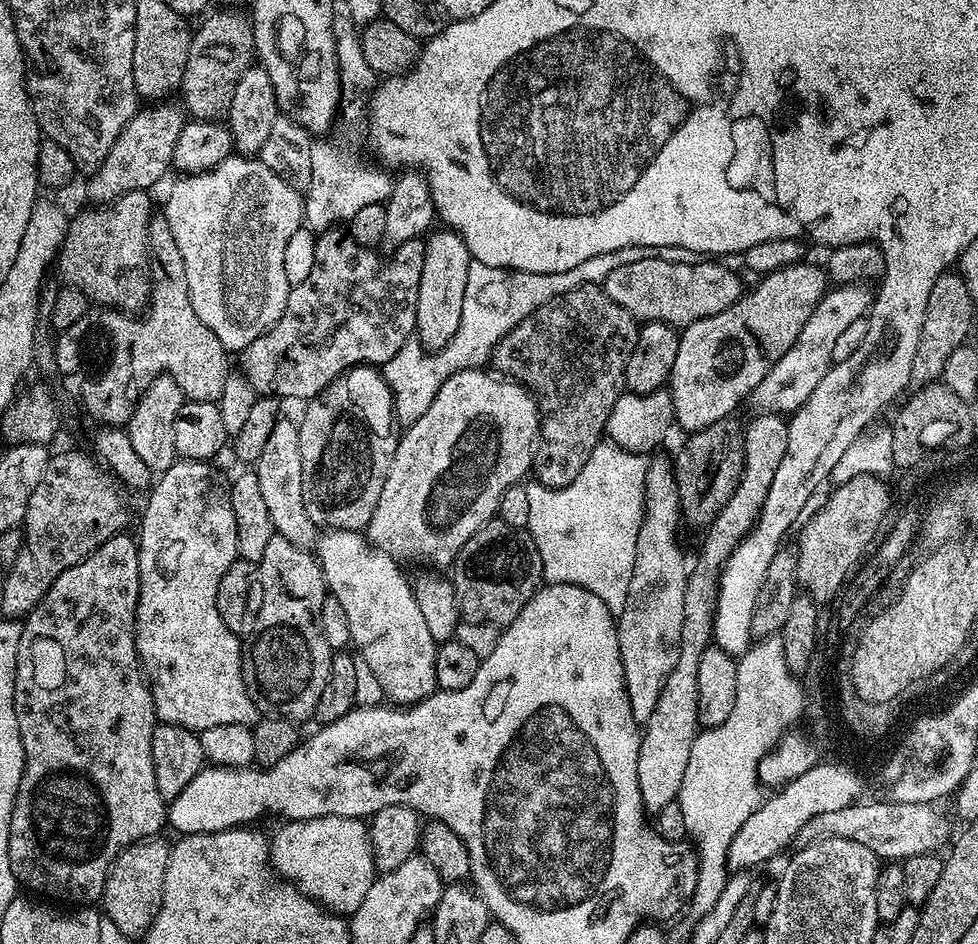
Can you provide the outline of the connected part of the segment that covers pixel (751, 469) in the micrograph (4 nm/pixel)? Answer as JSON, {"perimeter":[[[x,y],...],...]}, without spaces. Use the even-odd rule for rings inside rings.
{"perimeter":[[[756,414],[756,417],[746,424],[743,434],[742,478],[726,506],[713,518],[711,524],[707,525],[703,533],[704,546],[700,550],[700,557],[697,558],[696,565],[691,565],[688,573],[678,662],[674,662],[674,670],[670,670],[670,678],[666,678],[666,686],[658,696],[654,714],[650,714],[642,728],[636,773],[640,802],[643,811],[648,814],[660,812],[662,806],[677,800],[682,790],[686,766],[690,766],[690,750],[694,750],[696,733],[702,728],[698,710],[698,662],[704,651],[713,643],[712,623],[716,618],[716,589],[720,583],[720,571],[724,569],[728,555],[756,524],[758,514],[762,510],[762,502],[766,502],[766,494],[774,483],[778,465],[781,464],[782,458],[786,458],[788,420],[783,415]]]}

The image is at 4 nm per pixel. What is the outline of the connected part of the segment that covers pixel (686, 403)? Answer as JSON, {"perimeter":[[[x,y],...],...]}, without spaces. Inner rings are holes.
{"perimeter":[[[801,262],[791,264],[777,272],[769,272],[753,292],[745,291],[734,306],[722,310],[722,314],[714,314],[710,318],[702,318],[689,328],[680,332],[678,355],[672,367],[670,391],[672,405],[676,415],[675,423],[685,428],[685,433],[691,434],[710,426],[719,420],[729,419],[732,412],[743,400],[751,397],[752,391],[770,374],[770,366],[794,346],[798,334],[802,334],[802,326],[806,326],[810,314],[818,306],[830,287],[830,277],[823,267],[816,264]]]}

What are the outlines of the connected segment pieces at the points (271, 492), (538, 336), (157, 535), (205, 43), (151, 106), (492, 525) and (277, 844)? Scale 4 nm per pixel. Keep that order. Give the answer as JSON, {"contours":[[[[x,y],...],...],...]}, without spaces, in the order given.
{"contours":[[[[277,419],[274,430],[270,430],[270,438],[266,438],[262,454],[254,461],[254,470],[258,474],[258,486],[270,514],[273,533],[294,542],[294,546],[311,549],[318,539],[318,529],[314,522],[310,522],[310,514],[306,514],[306,502],[302,498],[300,429],[295,419],[284,419]]],[[[583,284],[538,306],[534,314],[518,322],[492,351],[491,367],[501,377],[516,381],[536,397],[540,434],[532,453],[531,471],[534,476],[536,472],[535,479],[539,483],[548,488],[565,488],[582,474],[582,466],[590,462],[590,454],[594,454],[602,442],[614,402],[618,402],[621,392],[625,391],[626,358],[630,358],[639,333],[636,317],[611,300],[600,284]]],[[[177,459],[176,463],[159,473],[160,480],[151,485],[147,493],[148,505],[144,508],[144,517],[140,520],[140,536],[138,535],[138,547],[140,550],[140,593],[138,594],[138,606],[136,607],[136,650],[140,655],[140,667],[144,669],[146,683],[152,689],[154,698],[154,710],[157,721],[165,724],[177,724],[183,728],[189,728],[191,732],[200,733],[210,726],[226,726],[227,724],[256,723],[258,713],[254,702],[248,697],[246,682],[242,678],[242,640],[237,633],[231,632],[222,622],[222,614],[218,614],[216,599],[218,598],[218,582],[222,582],[222,574],[230,570],[230,566],[238,559],[236,554],[236,527],[234,526],[234,514],[230,506],[229,485],[224,484],[216,477],[211,463],[203,460]]],[[[241,12],[205,15],[199,21],[200,29],[197,27],[192,33],[190,58],[186,58],[186,70],[179,86],[179,91],[184,92],[182,104],[189,117],[219,121],[228,115],[230,102],[234,98],[234,86],[241,72],[253,63],[256,46],[251,19]]],[[[152,102],[141,107],[134,118],[118,134],[118,142],[106,154],[102,166],[91,173],[88,180],[88,196],[93,205],[108,204],[127,192],[143,192],[152,187],[173,167],[172,155],[186,123],[186,112],[179,103]]],[[[493,518],[462,546],[450,565],[450,579],[464,620],[507,626],[542,587],[542,554],[538,554],[538,546],[525,529],[512,528],[505,520]]],[[[354,816],[290,820],[281,825],[276,833],[271,833],[268,849],[268,859],[275,875],[329,912],[351,917],[358,906],[362,906],[366,890],[370,890],[378,875],[369,825]]]]}

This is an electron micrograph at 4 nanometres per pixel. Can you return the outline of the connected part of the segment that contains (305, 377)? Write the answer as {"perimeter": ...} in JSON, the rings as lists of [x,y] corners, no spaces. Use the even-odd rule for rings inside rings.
{"perimeter":[[[340,226],[328,228],[325,232],[317,235],[316,245],[314,246],[313,270],[310,271],[310,274],[307,275],[304,282],[290,288],[288,301],[286,302],[286,310],[282,310],[282,318],[278,318],[278,322],[274,322],[274,326],[270,326],[270,330],[266,330],[261,336],[254,338],[254,342],[250,342],[250,346],[246,346],[239,353],[239,371],[248,379],[250,386],[256,393],[275,394],[280,398],[293,396],[294,399],[301,400],[301,402],[313,400],[329,382],[335,380],[336,377],[342,375],[343,372],[347,372],[348,369],[357,366],[383,366],[386,362],[390,362],[390,358],[394,358],[394,354],[398,354],[398,350],[402,350],[402,346],[406,341],[413,339],[416,331],[418,282],[422,278],[422,262],[424,261],[424,240],[406,241],[405,244],[394,249],[391,255],[389,255],[392,256],[389,260],[383,260],[378,253],[379,251],[354,242],[352,235]]]}

